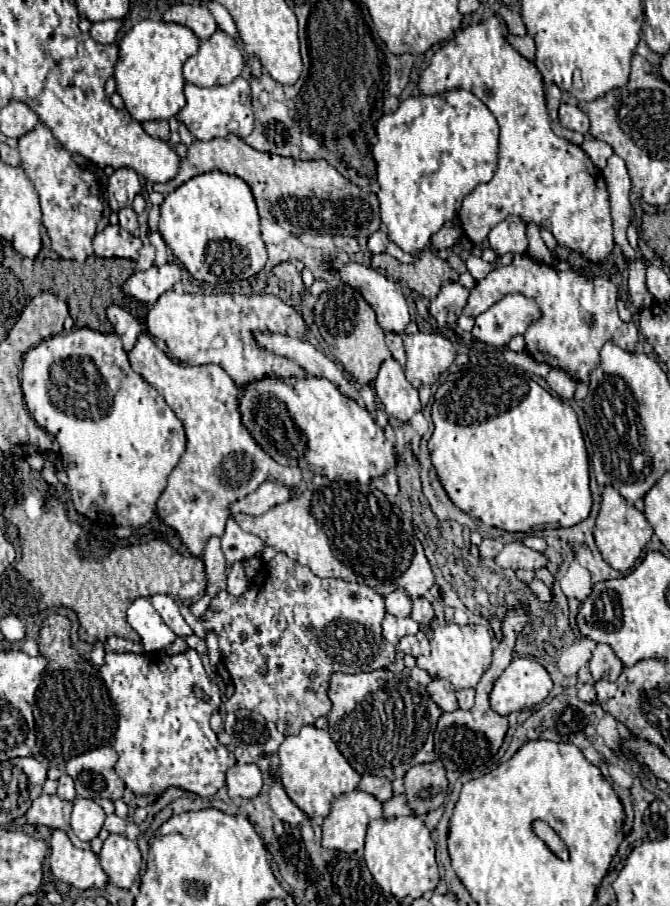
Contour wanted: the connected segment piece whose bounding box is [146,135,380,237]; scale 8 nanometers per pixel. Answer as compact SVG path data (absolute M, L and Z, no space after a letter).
M238 135L212 139L208 143L192 141L186 157L180 161L178 175L168 183L146 181L146 191L168 195L188 179L214 169L242 177L254 193L260 217L276 221L282 229L294 231L294 235L298 235L298 229L302 229L302 233L308 233L310 229L310 235L328 233L328 235L368 237L380 227L378 197L374 193L370 195L362 193L354 183L346 181L328 161L324 159L298 161L256 151Z

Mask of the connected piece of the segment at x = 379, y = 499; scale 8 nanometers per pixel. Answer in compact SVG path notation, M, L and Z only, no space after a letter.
M326 481L322 487L318 487L318 489L308 489L306 493L302 493L302 495L298 495L298 497L294 497L294 499L290 499L290 501L282 503L282 505L272 507L272 509L270 509L270 511L266 511L264 515L254 517L254 515L246 515L246 513L236 513L236 515L234 515L234 521L236 521L236 523L238 523L238 525L240 525L246 533L258 535L258 537L264 541L264 545L272 545L272 547L276 547L278 551L286 553L290 559L298 561L300 565L310 567L310 571L312 571L314 575L322 577L322 579L324 579L324 577L346 577L348 581L368 585L368 587L372 587L372 589L380 591L382 595L392 593L392 591L396 591L396 589L404 589L404 585L408 585L408 583L410 583L410 585L412 585L412 583L416 583L416 585L418 585L418 593L414 593L416 597L412 597L412 599L422 597L422 595L424 595L424 593L428 593L428 589L434 585L434 573L432 573L430 563L428 563L428 559L426 559L426 555L424 555L424 549L422 549L420 539L416 537L416 533L414 533L414 531L410 531L410 529L406 529L406 527L404 527L402 519L394 513L394 507L392 507L392 503L386 499L386 495L384 495L382 491L378 491L378 489L372 489L372 485L360 487L360 483L332 483L332 481Z

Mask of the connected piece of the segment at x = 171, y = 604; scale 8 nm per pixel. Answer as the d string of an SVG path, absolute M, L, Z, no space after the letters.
M154 595L152 599L154 609L160 613L160 617L164 619L164 623L178 635L178 637L188 637L192 635L190 625L184 621L184 617L180 615L180 609L176 605L176 601L170 595Z

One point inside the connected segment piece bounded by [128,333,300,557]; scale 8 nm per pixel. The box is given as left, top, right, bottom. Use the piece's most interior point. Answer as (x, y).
(200, 490)

